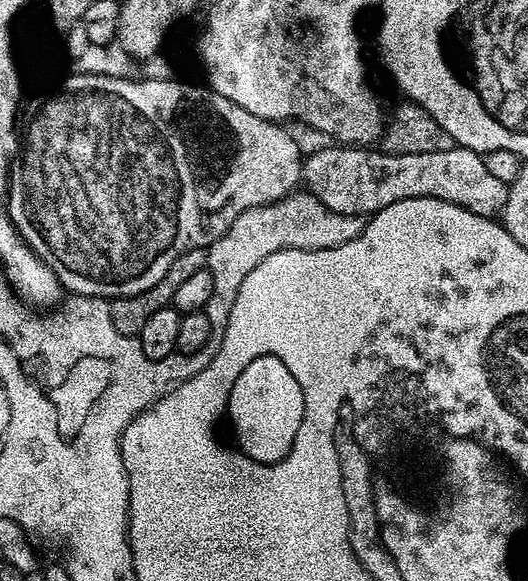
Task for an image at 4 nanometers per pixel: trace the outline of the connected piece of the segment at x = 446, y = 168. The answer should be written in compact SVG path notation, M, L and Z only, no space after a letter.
M329 145L327 147L323 147L320 151L311 152L311 154L309 154L305 159L308 160L304 163L305 184L303 183L303 186L306 188L308 194L313 195L313 197L318 201L322 201L322 205L326 205L326 209L330 209L339 215L371 217L375 215L376 212L381 211L383 207L389 207L398 201L406 201L407 199L441 199L447 203L453 203L459 207L464 207L470 213L478 213L482 217L490 219L499 216L501 212L503 212L504 206L506 205L506 197L508 196L509 184L496 180L494 176L486 170L483 154L478 151L471 151L470 148L461 147L459 145L454 145L442 153L410 153L409 155L386 155L379 149L369 149L364 145Z

